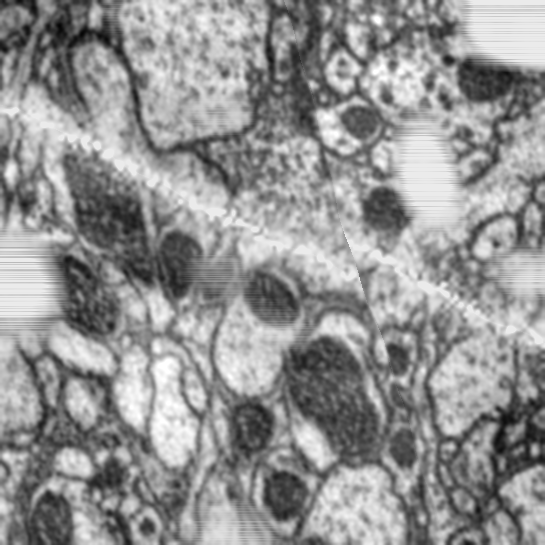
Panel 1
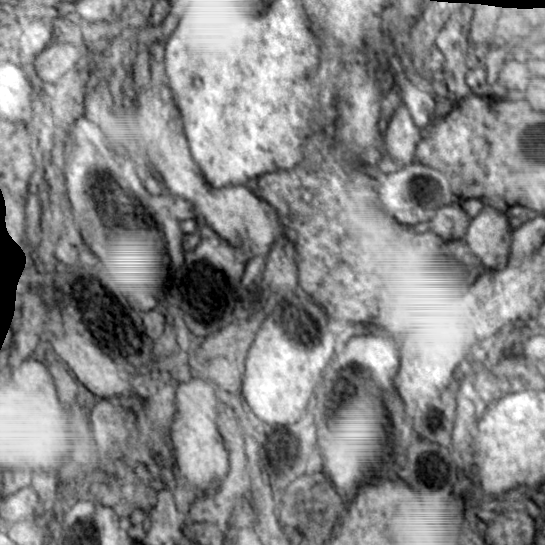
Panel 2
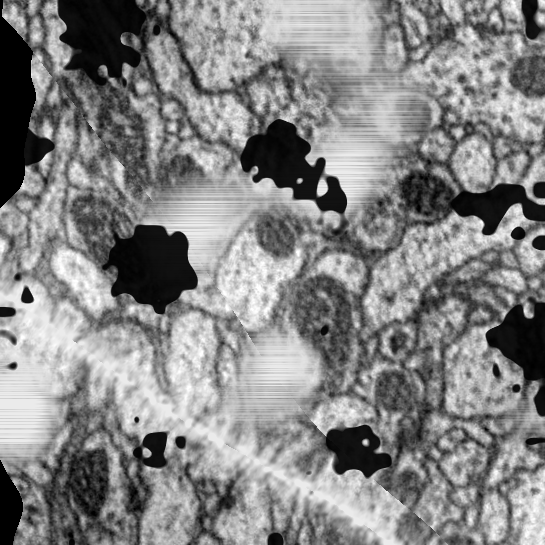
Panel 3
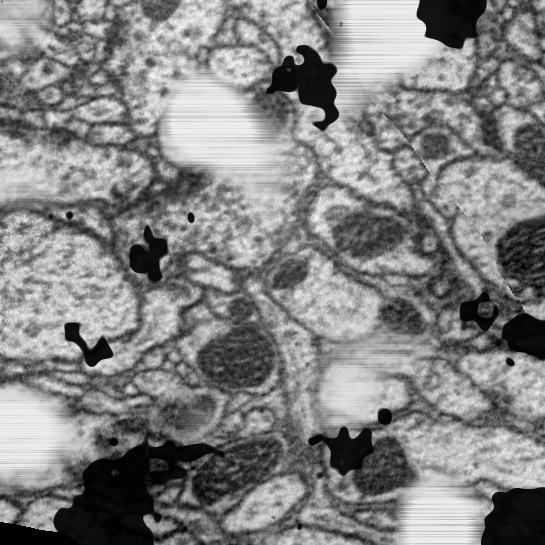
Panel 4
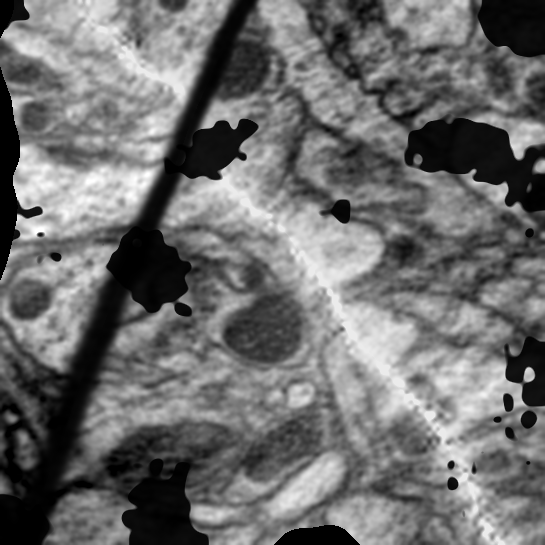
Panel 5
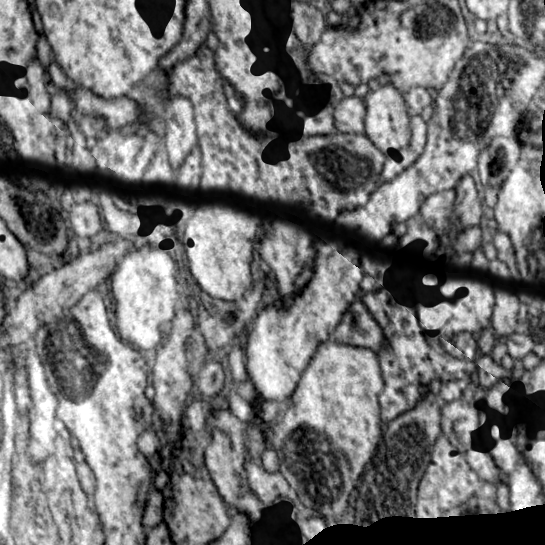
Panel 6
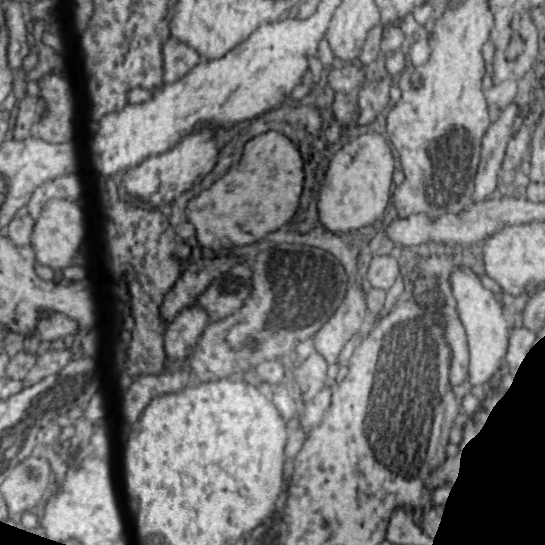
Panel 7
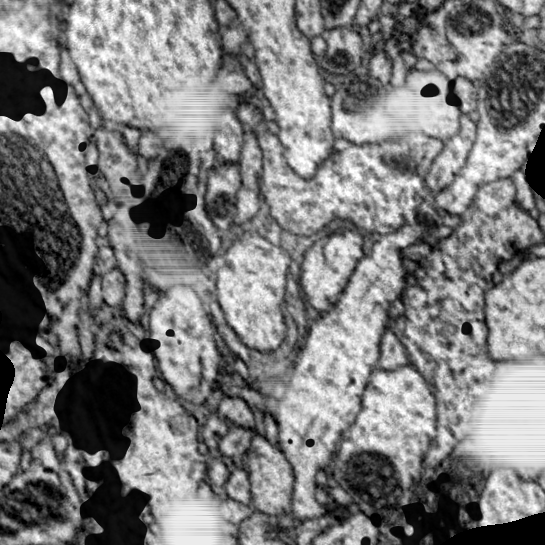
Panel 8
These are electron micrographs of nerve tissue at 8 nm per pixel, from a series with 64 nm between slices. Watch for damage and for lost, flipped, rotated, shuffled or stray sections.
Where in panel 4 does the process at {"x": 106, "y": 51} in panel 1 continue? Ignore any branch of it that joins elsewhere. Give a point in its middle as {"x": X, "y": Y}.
{"x": 161, "y": 309}

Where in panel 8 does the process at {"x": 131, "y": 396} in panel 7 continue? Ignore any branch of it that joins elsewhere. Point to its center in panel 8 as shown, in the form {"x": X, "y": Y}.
{"x": 231, "y": 81}

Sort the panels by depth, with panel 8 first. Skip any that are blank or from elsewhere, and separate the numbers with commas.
8, 7, 6, 5, 4, 3, 2, 1

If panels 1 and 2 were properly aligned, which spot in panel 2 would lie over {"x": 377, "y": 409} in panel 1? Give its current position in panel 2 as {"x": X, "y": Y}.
{"x": 406, "y": 435}

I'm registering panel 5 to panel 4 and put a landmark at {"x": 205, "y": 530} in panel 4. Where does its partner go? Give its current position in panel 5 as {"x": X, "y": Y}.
{"x": 264, "y": 511}

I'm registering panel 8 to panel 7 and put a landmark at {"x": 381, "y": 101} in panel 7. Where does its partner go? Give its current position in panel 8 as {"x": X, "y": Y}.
{"x": 209, "y": 432}

